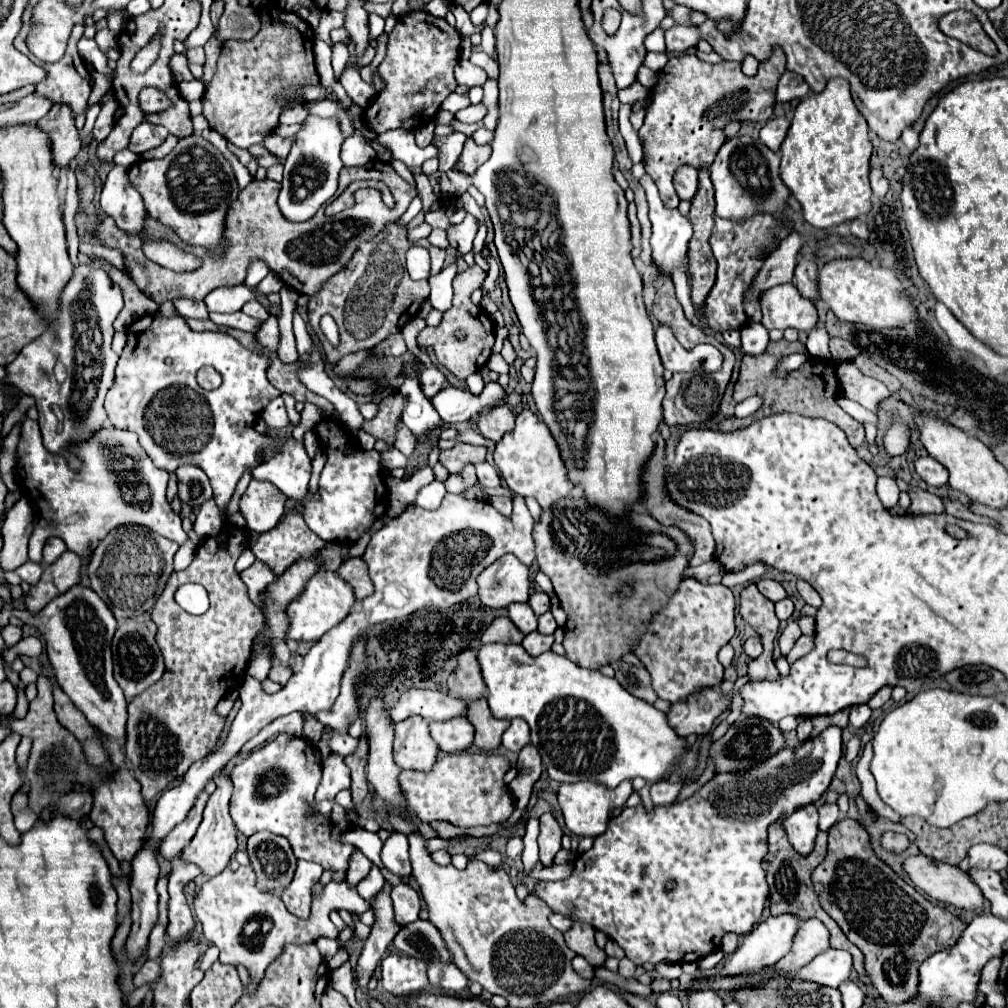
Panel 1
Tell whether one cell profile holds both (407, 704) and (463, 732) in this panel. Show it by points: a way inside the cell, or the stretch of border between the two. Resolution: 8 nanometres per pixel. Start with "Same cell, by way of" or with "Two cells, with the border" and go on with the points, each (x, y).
Two cells, with the border (429, 722), (447, 721), (448, 719), (458, 717), (458, 715), (466, 714)

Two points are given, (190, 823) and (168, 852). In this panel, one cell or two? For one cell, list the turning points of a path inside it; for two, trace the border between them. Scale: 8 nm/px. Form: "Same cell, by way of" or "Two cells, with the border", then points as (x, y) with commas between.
Same cell, by way of (181, 838)

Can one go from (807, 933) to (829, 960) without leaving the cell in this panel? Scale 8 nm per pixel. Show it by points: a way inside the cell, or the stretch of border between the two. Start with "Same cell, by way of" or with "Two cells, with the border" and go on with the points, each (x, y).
Two cells, with the border (787, 975), (799, 971), (802, 967), (808, 965), (814, 957), (830, 948)

